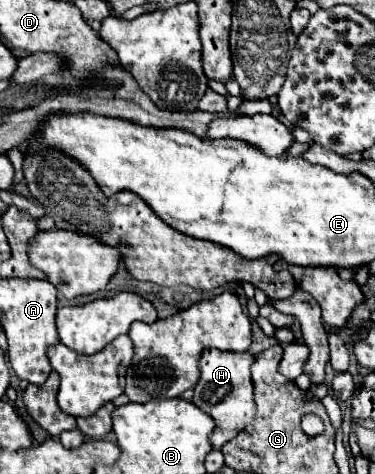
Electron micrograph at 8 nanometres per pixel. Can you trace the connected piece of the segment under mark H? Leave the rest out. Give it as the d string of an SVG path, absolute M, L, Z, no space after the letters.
M206 349L202 353L200 381L194 387L192 403L198 405L202 411L206 411L216 423L216 429L210 435L214 447L222 447L224 443L228 443L258 415L258 409L254 405L254 381L250 381L252 365L254 365L254 355L250 355L248 351L232 353L220 349Z

